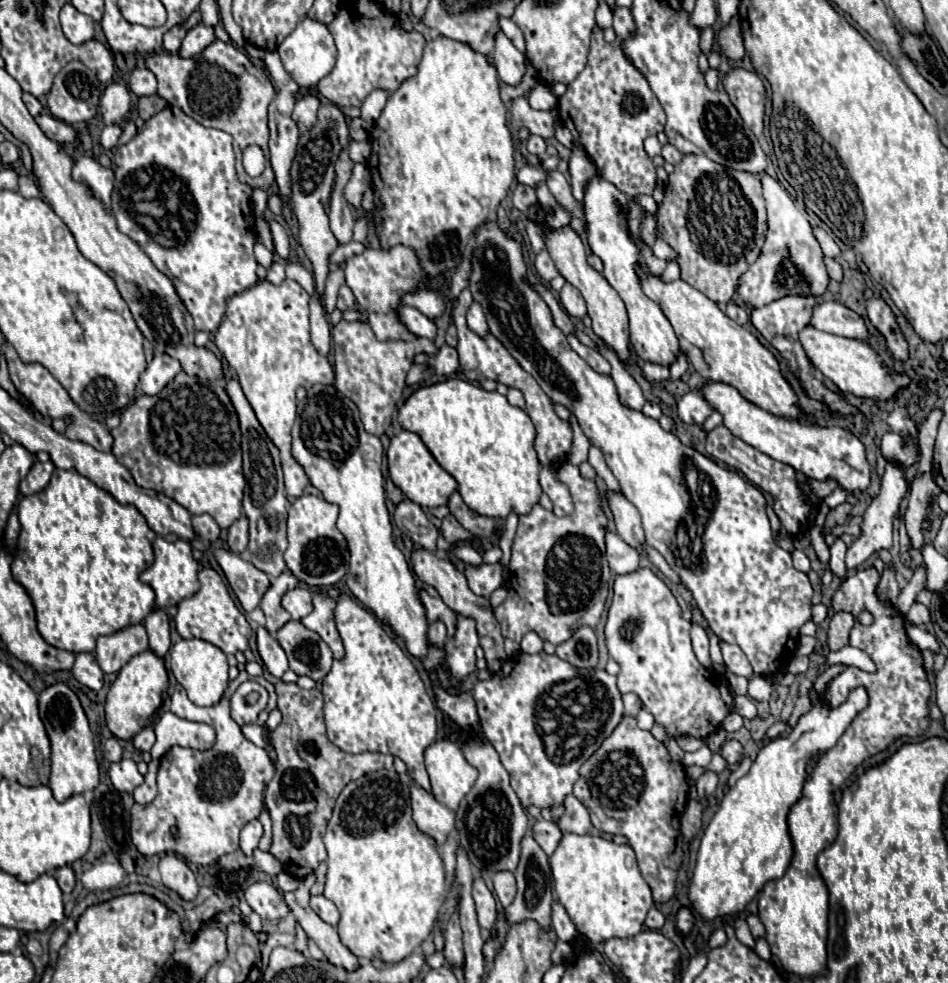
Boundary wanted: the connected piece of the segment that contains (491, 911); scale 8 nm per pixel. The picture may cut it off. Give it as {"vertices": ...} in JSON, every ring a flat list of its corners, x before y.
{"vertices":[[476,879,472,883,472,897,474,897,474,903,476,903,476,915,478,915,480,927,490,929,496,921,498,909,496,909,496,899,492,897,492,893,488,891,488,887,482,879]]}

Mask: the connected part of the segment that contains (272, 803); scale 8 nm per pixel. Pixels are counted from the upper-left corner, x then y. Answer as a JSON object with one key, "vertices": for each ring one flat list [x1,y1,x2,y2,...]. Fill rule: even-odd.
{"vertices":[[278,681,276,695,282,723,270,733,270,743,276,749,278,763,276,773,266,789,266,807,272,819,272,845,268,851,282,863,286,873,304,879,318,869,320,861,326,859,322,837,340,791,346,787,346,783,360,779,362,775,378,769,390,769,392,755,360,753,350,755,348,763,346,753,326,737,322,693,318,689,306,691,296,683],[294,755,298,755,300,761,292,761]]}

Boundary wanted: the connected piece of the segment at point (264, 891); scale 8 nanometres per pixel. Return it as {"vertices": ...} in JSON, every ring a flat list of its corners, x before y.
{"vertices":[[254,883,244,891,244,897,254,913,258,913,262,919,284,919,288,915,288,905,284,903,282,895,268,883]]}

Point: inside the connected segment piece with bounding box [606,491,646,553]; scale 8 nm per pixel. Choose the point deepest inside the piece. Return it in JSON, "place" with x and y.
{"place":[626,516]}

